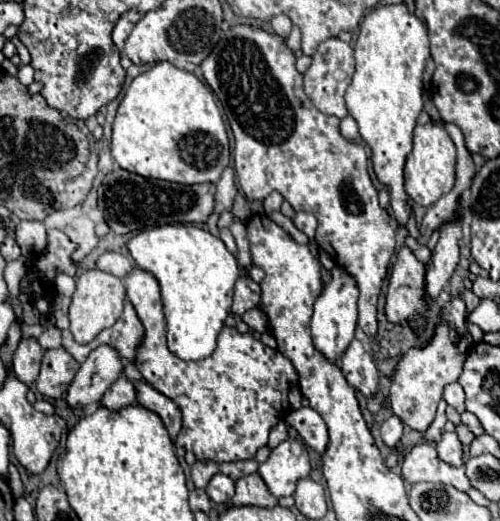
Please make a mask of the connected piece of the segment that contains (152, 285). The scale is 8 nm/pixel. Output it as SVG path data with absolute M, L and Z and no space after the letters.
M133 267L133 271L123 277L123 283L127 289L127 299L135 307L135 311L145 327L143 345L139 347L135 363L137 363L141 375L145 377L145 381L149 385L153 385L159 393L163 393L171 401L175 401L183 413L183 429L177 437L177 445L183 445L187 451L193 451L199 461L211 459L211 461L223 463L223 461L253 459L257 449L267 445L271 427L277 425L277 421L285 419L289 413L289 401L287 401L289 383L297 381L291 361L287 361L287 357L283 357L279 351L257 341L251 333L241 335L233 327L223 327L219 333L219 339L217 339L217 349L201 361L187 363L187 361L179 359L175 353L171 353L167 347L167 339L165 339L167 325L165 325L157 279L149 271Z

